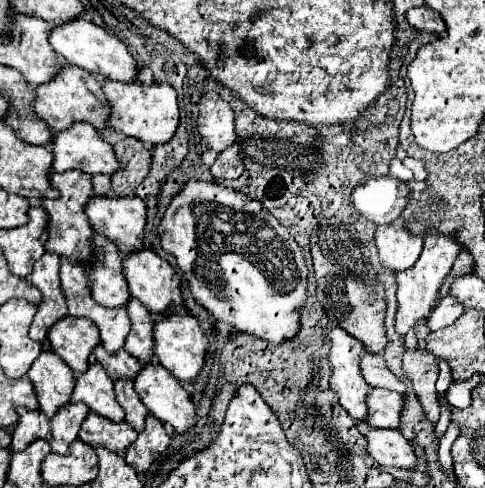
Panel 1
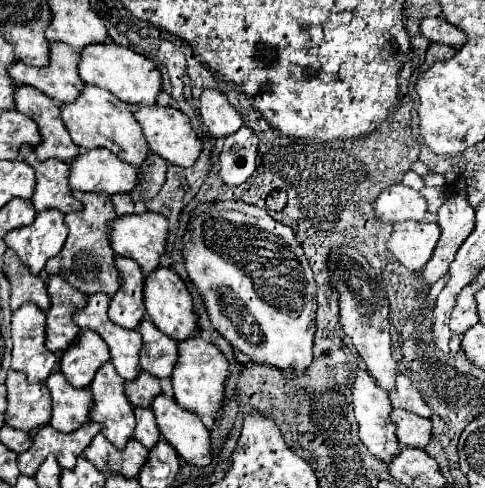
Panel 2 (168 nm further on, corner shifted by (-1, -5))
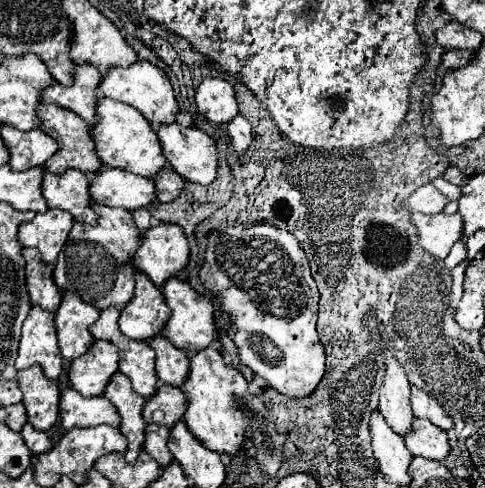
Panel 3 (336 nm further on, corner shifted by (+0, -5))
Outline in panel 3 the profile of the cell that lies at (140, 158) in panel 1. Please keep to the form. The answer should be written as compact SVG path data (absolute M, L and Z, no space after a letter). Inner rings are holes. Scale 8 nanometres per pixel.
M165 166L165 168L161 168L161 172L157 174L155 186L157 186L157 200L159 200L159 202L171 202L171 200L175 200L177 194L181 192L181 188L183 188L183 178L181 178L171 166Z

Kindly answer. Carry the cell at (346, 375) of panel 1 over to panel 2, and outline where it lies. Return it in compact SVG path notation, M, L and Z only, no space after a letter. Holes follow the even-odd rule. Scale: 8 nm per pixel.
M356 368L356 384L352 390L352 398L354 398L354 414L360 424L360 440L370 450L370 454L374 454L380 462L390 464L390 460L394 460L394 456L400 454L402 446L396 438L396 424L390 420L392 406L388 394L374 384L374 378L364 368Z

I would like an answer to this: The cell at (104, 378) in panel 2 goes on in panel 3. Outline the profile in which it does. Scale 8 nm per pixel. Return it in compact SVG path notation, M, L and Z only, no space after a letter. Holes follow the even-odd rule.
M115 372L111 376L103 396L113 402L113 406L117 408L117 412L121 416L119 430L129 440L123 456L129 464L135 464L135 460L143 448L143 440L145 440L145 436L143 436L145 420L141 416L141 406L143 406L145 398L137 396L137 392L133 392L129 378L121 372Z

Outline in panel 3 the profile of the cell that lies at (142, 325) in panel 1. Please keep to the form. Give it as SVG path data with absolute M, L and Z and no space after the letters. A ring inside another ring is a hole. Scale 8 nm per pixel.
M153 336L153 340L147 342L155 354L155 368L157 368L157 378L163 384L171 384L171 386L181 386L187 378L187 368L189 368L189 356L185 352L181 352L179 348L175 348L167 338L163 336Z

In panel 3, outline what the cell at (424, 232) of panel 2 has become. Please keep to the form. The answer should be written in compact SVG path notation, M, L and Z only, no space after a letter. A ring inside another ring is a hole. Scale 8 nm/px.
M411 214L411 220L417 228L419 246L433 258L445 258L451 246L461 238L463 220L459 214Z

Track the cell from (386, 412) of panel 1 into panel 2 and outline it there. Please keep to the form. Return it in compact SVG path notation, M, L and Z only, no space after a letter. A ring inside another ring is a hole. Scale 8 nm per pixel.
M392 410L392 422L398 426L398 440L402 446L426 448L432 438L432 422L412 412Z

